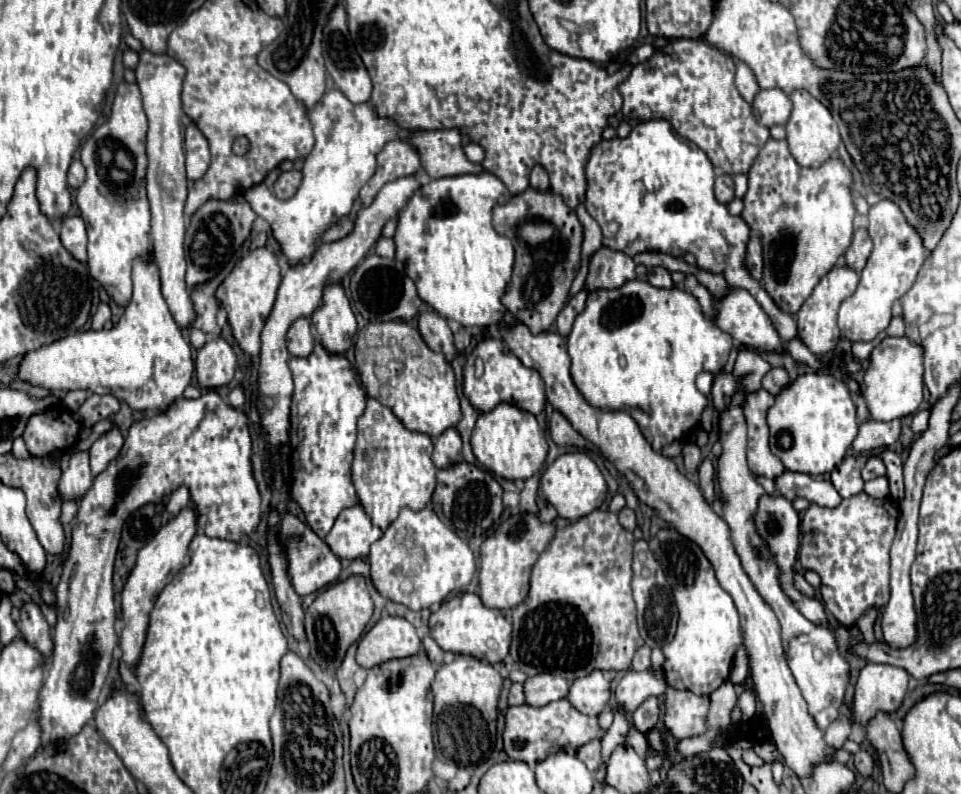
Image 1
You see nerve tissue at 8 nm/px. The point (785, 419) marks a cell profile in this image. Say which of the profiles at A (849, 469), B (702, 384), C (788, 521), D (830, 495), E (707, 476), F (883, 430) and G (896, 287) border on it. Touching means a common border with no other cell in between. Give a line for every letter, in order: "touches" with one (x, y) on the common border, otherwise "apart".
A: touches (839, 462)
B: apart
C: apart
D: touches (802, 473)
E: apart
F: touches (855, 436)
G: apart

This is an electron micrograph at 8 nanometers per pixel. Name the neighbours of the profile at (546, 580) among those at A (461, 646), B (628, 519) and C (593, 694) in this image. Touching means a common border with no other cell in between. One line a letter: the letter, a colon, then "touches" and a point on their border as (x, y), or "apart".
A: touches (510, 636)
B: touches (622, 525)
C: touches (588, 673)

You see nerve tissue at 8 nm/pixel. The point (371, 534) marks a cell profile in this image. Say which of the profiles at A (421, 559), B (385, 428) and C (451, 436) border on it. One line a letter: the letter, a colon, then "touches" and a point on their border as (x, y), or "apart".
A: touches (374, 543)
B: touches (369, 517)
C: apart

